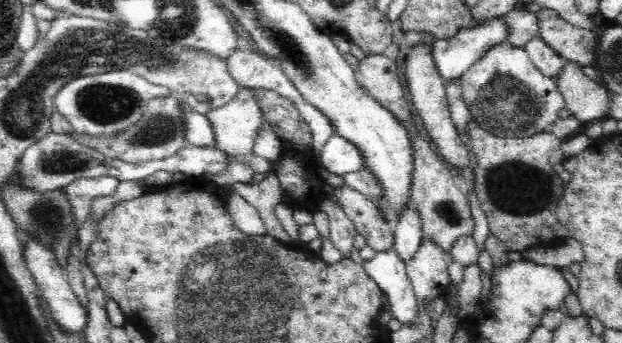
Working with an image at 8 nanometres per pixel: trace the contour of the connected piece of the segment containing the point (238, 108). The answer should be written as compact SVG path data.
M239 88L238 94L228 104L206 112L206 117L212 127L212 135L215 139L215 145L229 158L235 158L254 169L254 172L266 174L271 171L271 163L266 159L256 157L252 153L254 147L256 132L262 126L262 113L260 107L256 105L254 95L248 91L249 88Z

